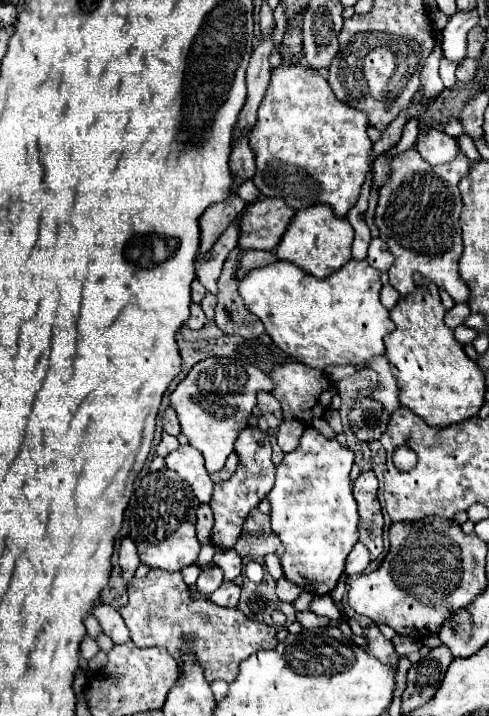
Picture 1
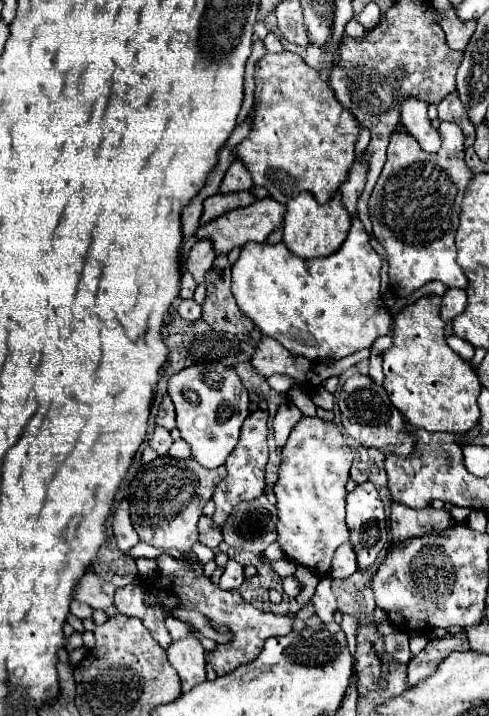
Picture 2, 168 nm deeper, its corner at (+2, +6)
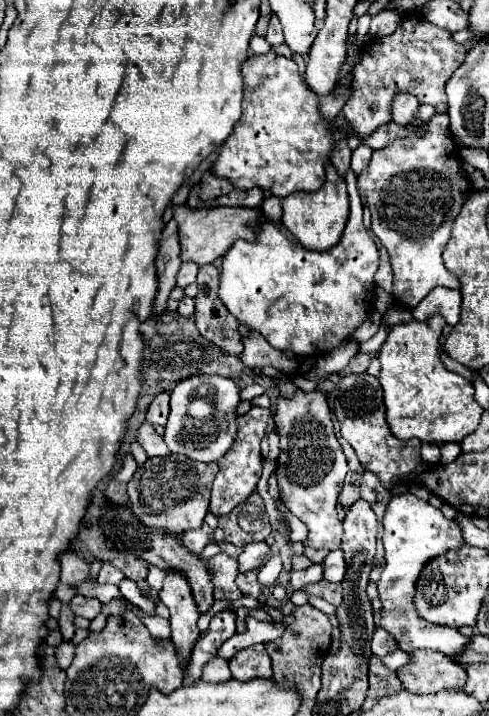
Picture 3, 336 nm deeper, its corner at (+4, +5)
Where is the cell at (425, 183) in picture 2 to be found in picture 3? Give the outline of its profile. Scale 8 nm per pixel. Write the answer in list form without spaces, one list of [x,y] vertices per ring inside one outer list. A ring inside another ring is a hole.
[[[436,113],[428,121],[428,133],[414,139],[396,139],[384,149],[372,153],[370,165],[358,177],[358,191],[366,199],[372,215],[372,231],[388,249],[392,271],[394,271],[394,299],[414,309],[434,287],[458,289],[460,281],[442,263],[442,251],[452,235],[452,225],[472,193],[470,181],[462,175],[462,163],[458,157],[458,147],[448,127],[448,115]]]

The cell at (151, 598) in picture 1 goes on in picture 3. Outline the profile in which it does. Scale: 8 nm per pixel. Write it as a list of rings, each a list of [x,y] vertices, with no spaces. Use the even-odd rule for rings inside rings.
[[[218,553],[212,559],[204,559],[202,555],[198,555],[198,559],[206,565],[210,577],[212,577],[214,599],[238,601],[242,597],[240,589],[234,583],[234,579],[238,575],[238,563],[236,563],[236,559],[228,557],[226,553]]]

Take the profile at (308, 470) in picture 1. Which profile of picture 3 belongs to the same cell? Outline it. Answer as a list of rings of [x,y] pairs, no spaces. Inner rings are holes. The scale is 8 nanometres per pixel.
[[[298,391],[292,399],[278,399],[274,413],[276,429],[280,431],[278,485],[282,503],[308,527],[304,547],[338,549],[342,539],[342,521],[336,513],[338,495],[348,473],[346,455],[334,435],[332,413],[326,395],[320,391]]]

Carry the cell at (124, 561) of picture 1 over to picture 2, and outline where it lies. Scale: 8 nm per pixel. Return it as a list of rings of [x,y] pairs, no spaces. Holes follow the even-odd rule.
[[[122,500],[120,506],[114,512],[114,520],[112,520],[112,532],[114,538],[118,542],[118,548],[122,552],[128,552],[134,544],[138,544],[138,534],[132,528],[130,522],[130,512],[128,512],[128,500]]]

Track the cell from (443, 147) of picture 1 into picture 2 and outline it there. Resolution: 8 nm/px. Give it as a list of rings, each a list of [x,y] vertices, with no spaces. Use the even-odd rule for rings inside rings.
[[[406,98],[400,106],[400,122],[410,130],[410,134],[420,142],[426,152],[434,152],[440,146],[440,138],[436,130],[430,126],[430,118],[426,114],[428,104],[416,98]]]

